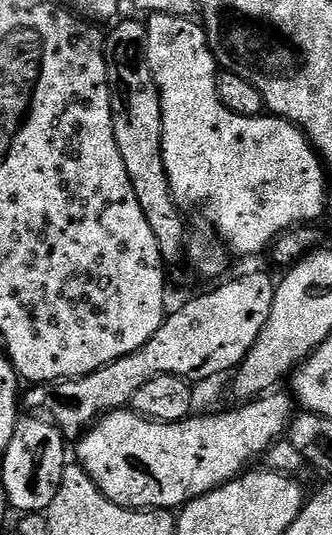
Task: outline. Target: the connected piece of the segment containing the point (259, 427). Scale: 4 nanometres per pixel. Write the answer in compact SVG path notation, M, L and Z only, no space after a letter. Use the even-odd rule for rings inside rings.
M287 392L276 393L271 395L260 395L255 399L249 400L247 403L240 403L237 409L228 409L225 413L216 413L213 417L202 417L206 415L193 415L186 421L179 421L178 423L162 423L161 421L151 421L149 417L141 417L139 413L132 412L131 408L125 407L123 409L115 409L113 413L105 413L87 433L79 438L76 453L74 449L75 460L84 468L86 475L91 481L100 488L100 494L106 499L113 501L118 507L126 507L127 509L166 509L169 511L179 510L181 507L188 504L196 497L206 495L211 489L216 489L220 485L224 485L227 481L232 481L241 473L249 468L248 465L252 460L263 458L264 452L269 449L276 441L281 440L287 434L289 425L294 418L294 410L292 405L294 401Z

